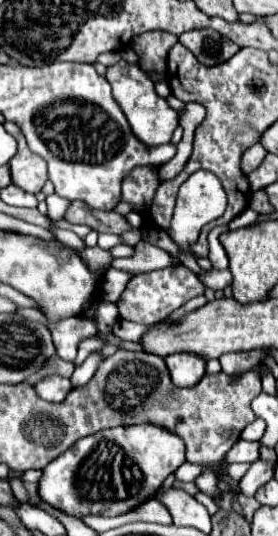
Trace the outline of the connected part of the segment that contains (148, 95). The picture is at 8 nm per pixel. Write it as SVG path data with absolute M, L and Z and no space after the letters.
M121 59L119 63L107 67L105 79L111 83L113 97L125 111L125 117L129 119L129 125L131 125L133 133L137 135L137 139L141 139L145 145L171 143L171 135L173 135L175 127L179 125L179 115L177 115L177 111L173 111L169 107L169 103L163 97L159 97L155 93L155 87L153 87L153 81L149 79L149 75L145 75L137 65Z

